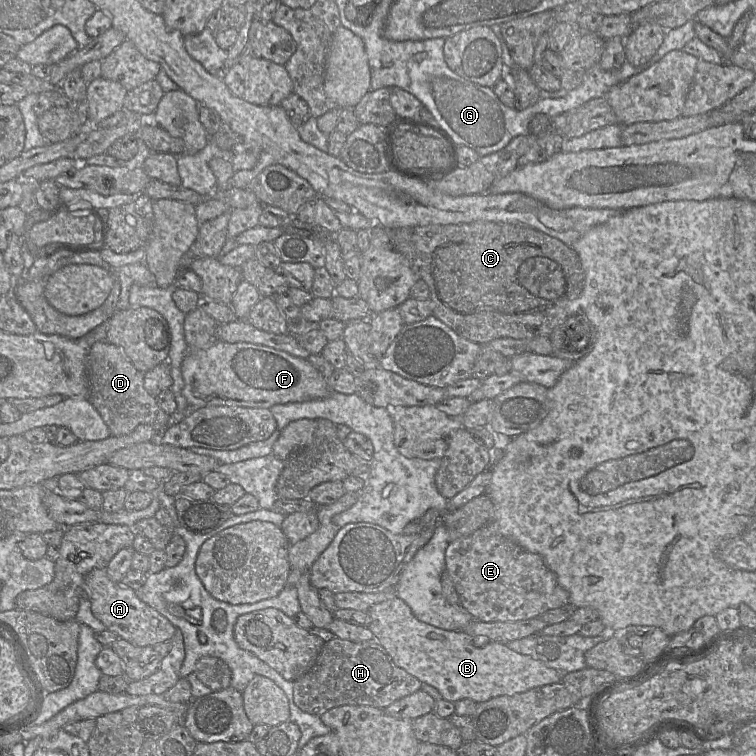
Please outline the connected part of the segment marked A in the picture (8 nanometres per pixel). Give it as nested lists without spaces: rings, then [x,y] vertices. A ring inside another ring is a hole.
[[[106,569],[91,570],[85,576],[85,585],[93,615],[119,638],[138,647],[152,646],[173,639],[176,627],[166,617],[144,603],[137,596],[136,591],[114,582]]]

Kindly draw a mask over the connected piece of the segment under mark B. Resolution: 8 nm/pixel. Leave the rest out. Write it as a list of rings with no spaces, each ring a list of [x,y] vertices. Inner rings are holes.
[[[397,595],[373,605],[367,613],[367,628],[373,633],[374,639],[386,650],[394,664],[421,683],[436,688],[443,699],[452,703],[466,698],[481,703],[498,696],[519,694],[536,687],[559,683],[566,675],[530,656],[511,650],[504,643],[490,641],[478,647],[474,644],[474,637],[463,631],[444,630],[424,623],[414,616],[409,606]]]

